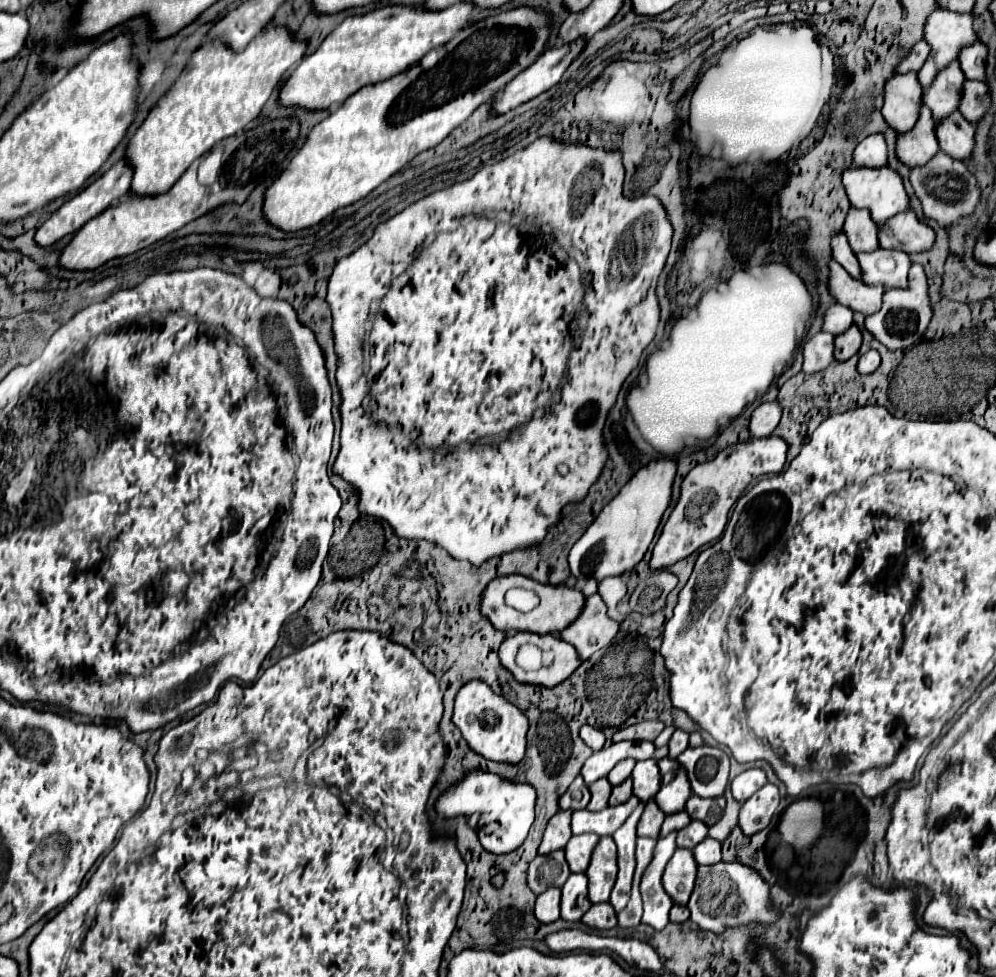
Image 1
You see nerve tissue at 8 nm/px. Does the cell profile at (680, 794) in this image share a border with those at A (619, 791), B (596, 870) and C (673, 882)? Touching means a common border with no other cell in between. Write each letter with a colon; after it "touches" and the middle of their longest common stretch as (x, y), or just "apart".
A: apart
B: apart
C: apart

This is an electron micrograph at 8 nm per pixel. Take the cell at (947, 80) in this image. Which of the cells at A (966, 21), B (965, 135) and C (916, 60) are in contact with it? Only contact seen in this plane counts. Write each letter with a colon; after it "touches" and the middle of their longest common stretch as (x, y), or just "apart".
A: touches (939, 71)
B: touches (947, 117)
C: apart

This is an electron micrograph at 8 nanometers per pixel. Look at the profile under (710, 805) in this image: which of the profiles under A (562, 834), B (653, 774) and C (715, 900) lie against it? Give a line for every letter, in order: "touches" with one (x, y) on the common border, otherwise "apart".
A: apart
B: apart
C: apart

